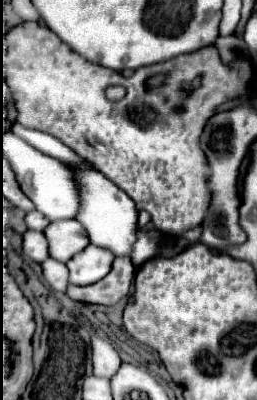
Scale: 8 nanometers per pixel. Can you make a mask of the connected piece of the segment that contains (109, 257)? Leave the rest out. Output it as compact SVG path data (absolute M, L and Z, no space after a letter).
M89 245L85 251L77 253L73 259L67 261L71 285L91 285L103 279L111 271L115 255L103 247Z

